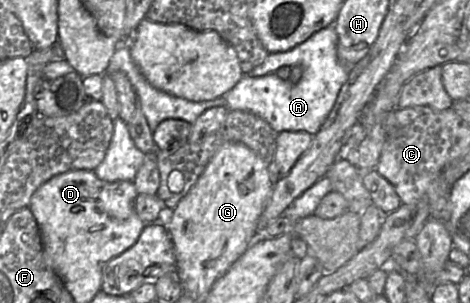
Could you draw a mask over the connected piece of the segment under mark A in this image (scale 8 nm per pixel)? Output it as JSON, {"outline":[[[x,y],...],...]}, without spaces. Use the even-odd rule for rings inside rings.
{"outline":[[[328,26],[307,40],[285,52],[269,53],[264,62],[222,95],[229,110],[248,111],[264,119],[279,132],[306,131],[316,135],[331,112],[339,92],[348,80],[350,68],[338,56],[338,35],[334,26]],[[300,65],[303,74],[298,83],[282,80],[275,73],[282,66]]]}

